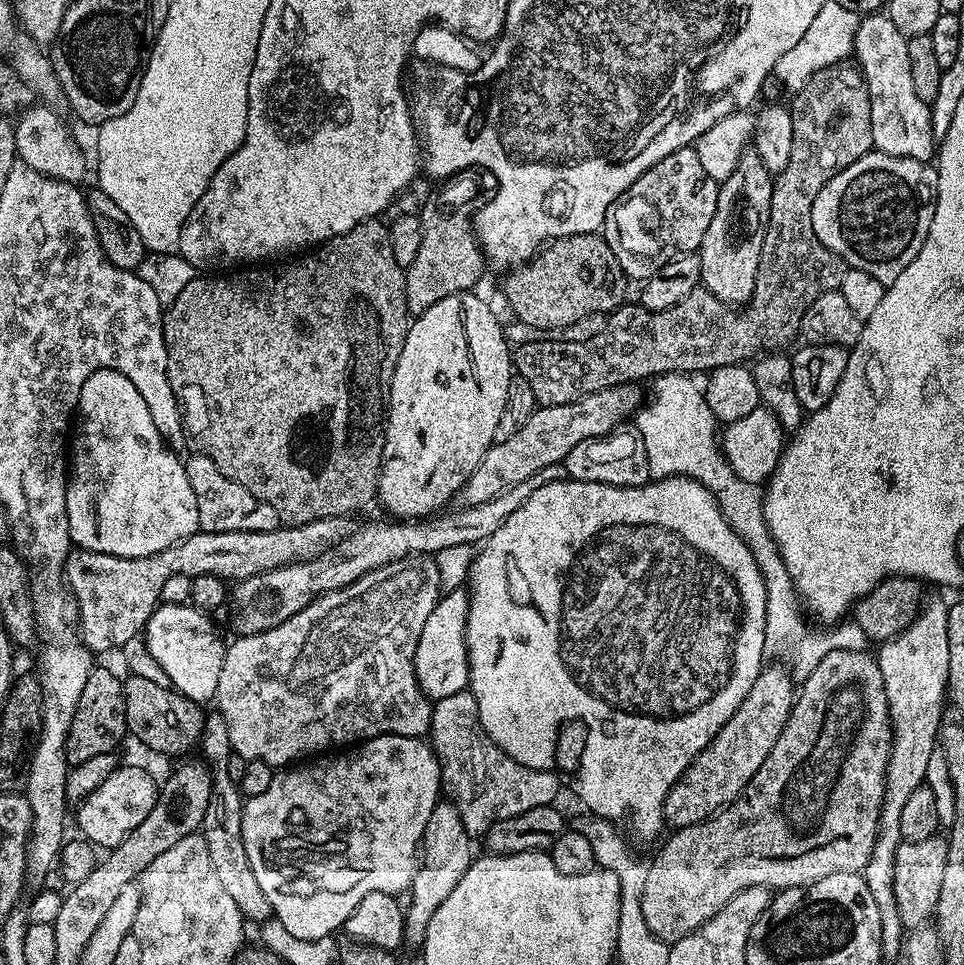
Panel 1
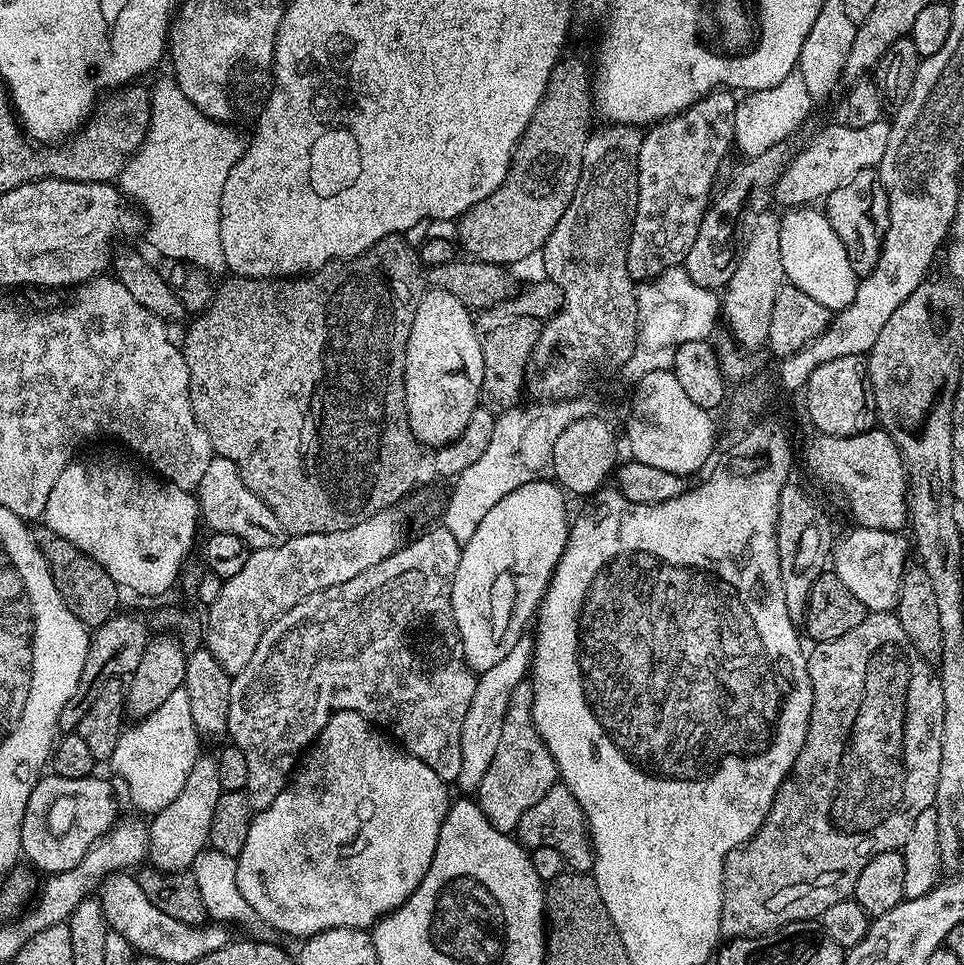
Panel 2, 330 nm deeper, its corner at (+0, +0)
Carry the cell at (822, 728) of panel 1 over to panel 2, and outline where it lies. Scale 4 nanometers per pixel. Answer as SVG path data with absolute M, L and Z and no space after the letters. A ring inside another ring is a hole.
M868 612L862 622L858 622L858 626L854 626L854 630L850 630L850 634L842 634L842 638L834 638L830 642L816 642L811 645L808 657L808 673L810 674L810 682L812 683L812 713L808 716L808 733L806 734L806 742L802 746L802 750L798 754L798 758L794 762L792 771L788 773L788 777L780 784L778 794L774 798L774 802L768 811L768 817L764 820L764 825L753 834L752 839L735 848L726 859L724 859L724 905L722 906L722 914L720 915L720 935L724 938L739 938L741 936L764 936L768 932L777 932L782 926L786 926L790 922L798 922L799 920L816 920L826 910L830 910L830 906L834 906L834 902L842 902L849 899L855 893L856 883L862 874L862 870L872 860L877 852L895 852L903 849L906 838L910 834L910 830L914 826L914 822L918 818L918 814L922 814L922 810L932 808L936 802L936 791L938 790L938 766L942 766L942 714L944 707L942 706L942 686L940 685L939 675L934 671L933 665L920 655L919 650L912 645L912 640L906 638L906 630L902 630L900 619L892 612Z

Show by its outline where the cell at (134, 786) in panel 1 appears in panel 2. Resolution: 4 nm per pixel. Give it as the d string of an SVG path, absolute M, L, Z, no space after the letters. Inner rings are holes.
M48 774L34 786L20 827L20 850L23 859L33 869L51 874L65 872L78 866L78 862L82 862L86 850L90 850L92 843L116 823L118 813L116 813L116 804L112 801L112 788L98 777L99 775L93 774L86 778L62 778L55 774Z

